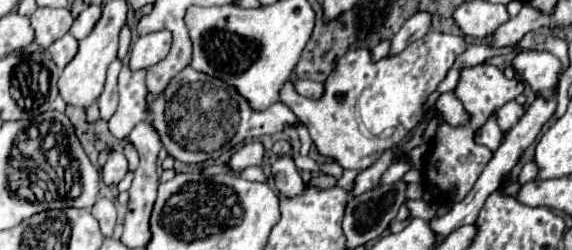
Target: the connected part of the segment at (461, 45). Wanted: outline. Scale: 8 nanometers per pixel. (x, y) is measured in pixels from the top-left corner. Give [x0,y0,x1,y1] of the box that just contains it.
[279,31,467,171]

